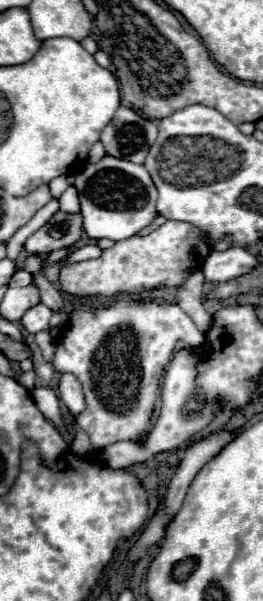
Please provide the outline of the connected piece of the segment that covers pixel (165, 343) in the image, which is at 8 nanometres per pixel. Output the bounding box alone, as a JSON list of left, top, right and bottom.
[55,300,205,446]

